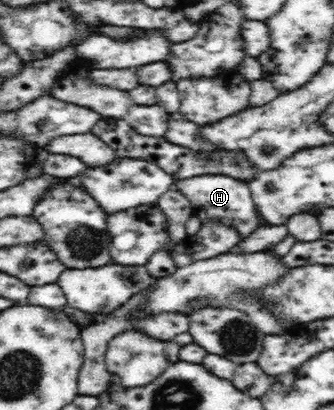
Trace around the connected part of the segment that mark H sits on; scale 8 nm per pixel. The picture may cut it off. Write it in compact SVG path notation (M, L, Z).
M202 174L190 178L178 179L177 188L188 198L193 207L193 214L200 220L216 218L228 227L240 232L242 238L252 234L258 226L262 226L259 214L252 202L252 194L245 181L241 181L224 174Z

